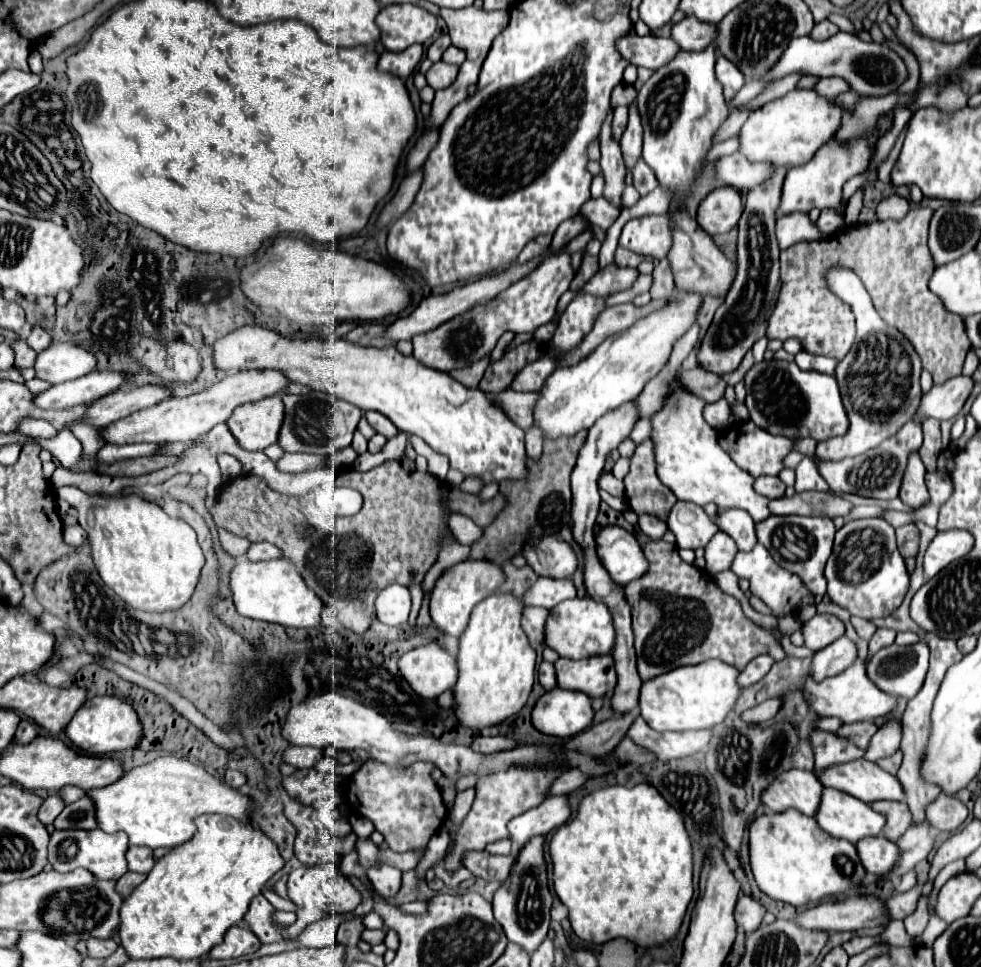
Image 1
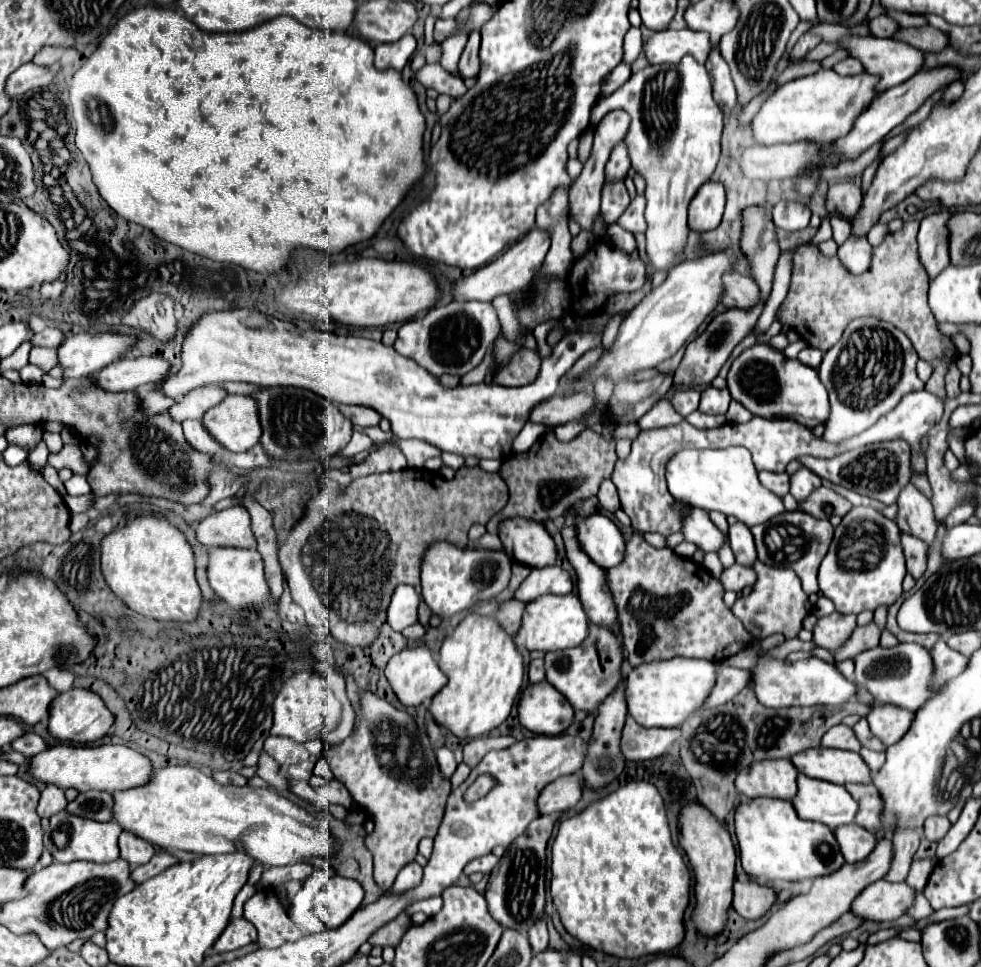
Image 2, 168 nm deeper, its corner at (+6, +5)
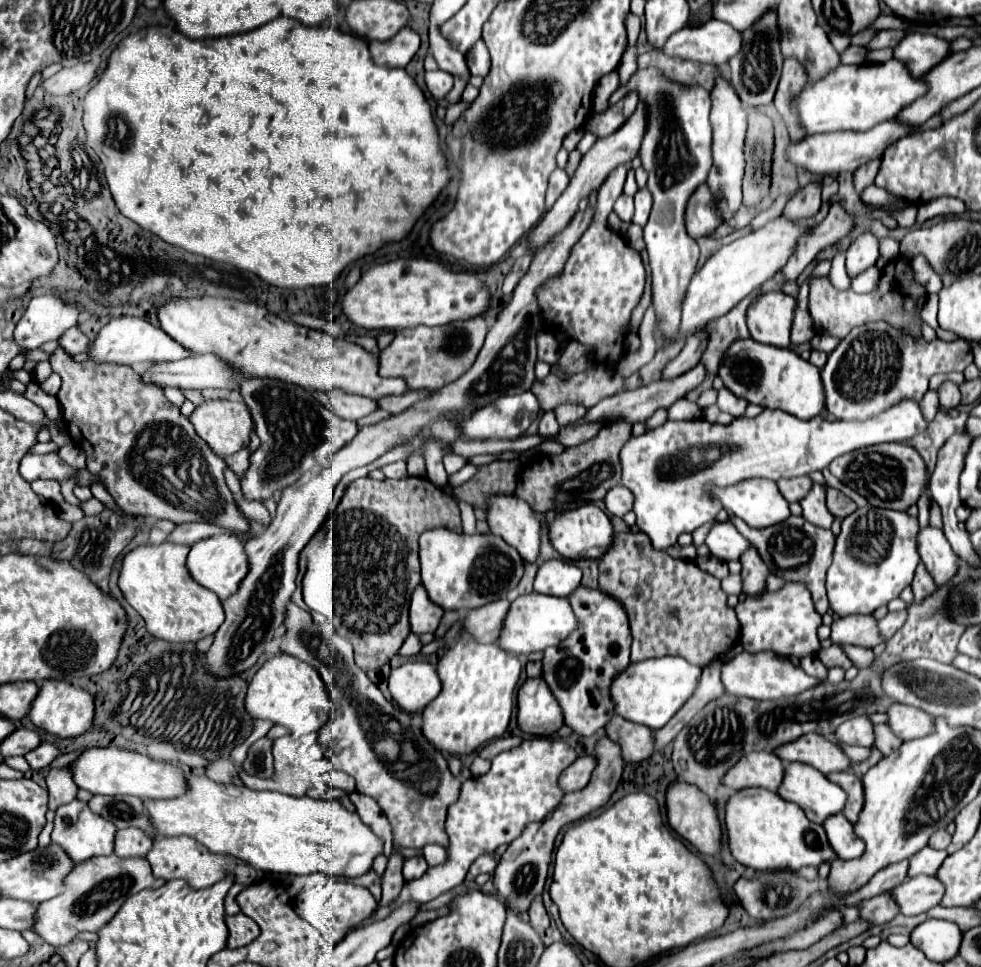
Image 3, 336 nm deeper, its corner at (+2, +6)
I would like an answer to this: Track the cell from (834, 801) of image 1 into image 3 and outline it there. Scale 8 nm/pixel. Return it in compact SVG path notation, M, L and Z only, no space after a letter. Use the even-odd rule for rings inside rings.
M787 764L783 774L783 784L777 794L787 798L787 802L799 804L811 822L823 824L831 814L843 812L847 794L841 786L827 780L815 768L805 764Z

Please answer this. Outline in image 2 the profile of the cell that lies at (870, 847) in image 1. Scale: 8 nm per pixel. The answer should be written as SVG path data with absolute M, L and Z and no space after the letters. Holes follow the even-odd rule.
M855 823L837 827L835 837L839 841L841 853L847 863L863 861L865 857L869 857L869 853L875 849L875 843L877 843L875 833L863 829L861 825L855 825Z

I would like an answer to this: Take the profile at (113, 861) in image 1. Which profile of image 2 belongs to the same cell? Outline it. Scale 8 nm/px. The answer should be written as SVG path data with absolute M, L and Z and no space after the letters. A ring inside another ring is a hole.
M61 811L51 817L49 831L43 835L45 849L53 855L59 863L71 863L71 861L93 861L93 863L111 863L119 857L117 837L123 829L115 823L99 823L91 819L83 819L77 815L69 815L67 811Z

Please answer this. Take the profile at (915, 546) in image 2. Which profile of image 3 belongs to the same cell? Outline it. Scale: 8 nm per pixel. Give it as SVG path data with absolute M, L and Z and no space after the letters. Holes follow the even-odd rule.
M919 564L917 566L917 570L915 570L915 580L913 580L913 584L911 584L911 588L913 588L913 594L915 594L915 604L919 604L919 602L923 602L927 596L931 596L933 592L935 592L935 582L933 582L933 578L929 576L929 572L923 568L923 564Z

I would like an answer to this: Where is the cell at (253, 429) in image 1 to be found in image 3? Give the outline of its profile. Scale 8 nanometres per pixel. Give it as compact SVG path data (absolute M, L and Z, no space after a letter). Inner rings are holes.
M205 400L201 406L193 410L189 416L195 432L209 444L209 448L217 456L231 456L237 450L249 444L249 432L253 430L253 420L245 402L231 402L231 400Z

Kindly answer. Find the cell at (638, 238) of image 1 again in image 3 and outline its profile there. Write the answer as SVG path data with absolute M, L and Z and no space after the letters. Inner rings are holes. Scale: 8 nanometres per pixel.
M641 188L641 190L635 194L635 216L633 216L633 222L635 222L635 224L639 224L639 226L647 224L651 204L653 204L651 192L647 192L647 188Z

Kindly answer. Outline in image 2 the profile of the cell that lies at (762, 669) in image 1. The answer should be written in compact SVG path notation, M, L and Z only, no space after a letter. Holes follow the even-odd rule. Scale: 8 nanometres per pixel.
M717 663L717 665L719 665L717 685L715 685L713 693L709 695L709 699L705 701L703 707L723 705L723 703L731 701L753 679L753 671L751 669L735 669L735 667L729 667L725 663Z

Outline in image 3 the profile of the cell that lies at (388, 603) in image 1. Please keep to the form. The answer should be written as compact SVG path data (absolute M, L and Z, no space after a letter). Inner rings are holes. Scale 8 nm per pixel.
M417 586L411 598L411 608L409 608L409 620L411 620L411 632L413 634L423 634L423 632L435 632L441 616L443 616L443 608L439 608L437 604L433 604L425 592L423 586Z

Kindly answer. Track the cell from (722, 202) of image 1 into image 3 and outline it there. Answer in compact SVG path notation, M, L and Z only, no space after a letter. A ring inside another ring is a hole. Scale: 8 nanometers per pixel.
M701 184L691 194L691 200L687 202L687 212L685 212L687 234L693 238L701 238L713 232L721 224L715 212L717 212L717 206L715 206L713 194L707 184Z

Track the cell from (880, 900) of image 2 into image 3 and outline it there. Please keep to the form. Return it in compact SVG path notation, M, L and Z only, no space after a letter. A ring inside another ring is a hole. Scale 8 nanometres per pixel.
M915 876L893 888L891 894L901 908L901 914L917 916L939 906L943 898L943 884L933 876Z

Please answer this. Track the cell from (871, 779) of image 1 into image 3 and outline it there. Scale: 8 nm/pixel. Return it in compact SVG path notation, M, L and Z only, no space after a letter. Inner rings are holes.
M809 732L807 736L801 736L799 740L793 740L791 744L783 744L783 748L777 748L775 754L783 762L803 762L823 774L851 770L851 762L843 754L843 750L835 742L815 732L813 734Z

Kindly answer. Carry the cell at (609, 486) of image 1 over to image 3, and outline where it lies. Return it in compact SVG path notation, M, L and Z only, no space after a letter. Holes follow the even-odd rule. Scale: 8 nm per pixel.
M617 486L607 492L603 502L613 516L625 516L633 508L633 494L625 486Z

